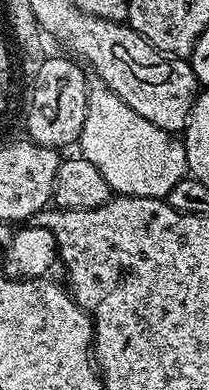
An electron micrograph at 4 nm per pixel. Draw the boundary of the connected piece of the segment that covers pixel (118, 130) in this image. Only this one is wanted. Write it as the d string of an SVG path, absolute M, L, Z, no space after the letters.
M89 85L86 124L82 124L78 149L83 158L102 172L113 195L167 199L170 188L188 174L186 148L183 144L175 146L168 138L171 138L169 131L138 116L111 88Z

